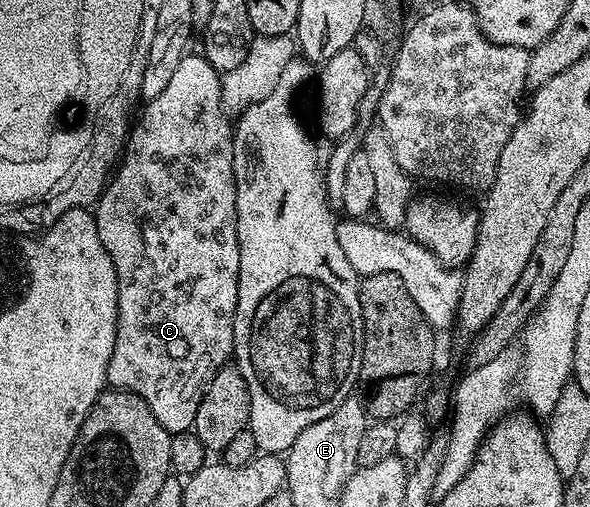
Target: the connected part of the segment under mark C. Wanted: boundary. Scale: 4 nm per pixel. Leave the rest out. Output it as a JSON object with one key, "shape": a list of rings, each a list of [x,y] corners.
{"shape":[[[188,55],[184,59],[180,59],[180,63],[176,67],[176,71],[172,75],[171,81],[168,82],[168,87],[158,96],[157,99],[145,102],[146,110],[142,113],[142,118],[133,122],[132,128],[129,130],[125,146],[120,154],[120,164],[113,170],[112,176],[107,180],[102,196],[96,202],[96,208],[93,210],[94,222],[100,231],[100,243],[104,243],[104,251],[108,251],[108,255],[112,255],[112,267],[116,267],[116,283],[118,284],[118,322],[116,323],[116,343],[112,347],[112,359],[108,359],[108,371],[106,372],[106,384],[111,390],[121,391],[124,393],[134,393],[144,401],[152,411],[152,415],[156,415],[156,419],[160,423],[160,427],[164,427],[171,435],[176,433],[187,432],[193,426],[196,419],[196,407],[200,407],[200,399],[203,393],[206,392],[206,385],[216,375],[216,371],[222,368],[231,360],[234,352],[234,316],[236,315],[236,299],[238,298],[238,280],[240,279],[240,243],[238,242],[238,220],[236,219],[236,183],[234,182],[234,130],[232,128],[231,118],[228,116],[225,109],[222,107],[222,78],[212,67],[212,63],[208,63],[205,55]]]}

